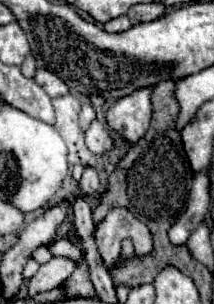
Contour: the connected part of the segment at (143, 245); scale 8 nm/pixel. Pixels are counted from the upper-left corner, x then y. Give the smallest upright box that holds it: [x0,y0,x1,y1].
[94,209,152,271]

